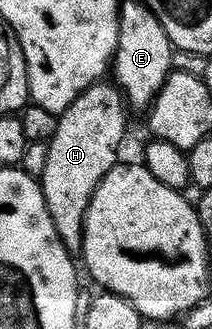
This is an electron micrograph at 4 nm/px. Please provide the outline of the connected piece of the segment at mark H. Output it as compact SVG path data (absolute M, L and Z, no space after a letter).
M97 82L82 90L55 121L56 129L46 140L46 166L42 166L40 189L46 210L69 252L79 253L84 237L86 206L102 178L121 159L120 143L128 128L128 112L123 92L115 83Z

